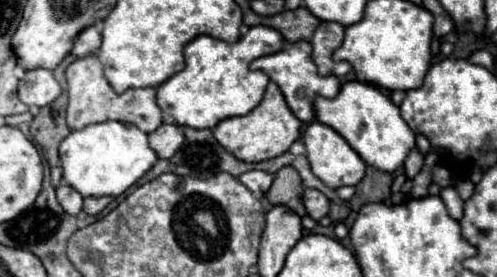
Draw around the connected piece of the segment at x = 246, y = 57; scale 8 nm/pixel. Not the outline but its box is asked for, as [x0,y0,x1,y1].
[158,26,286,128]

